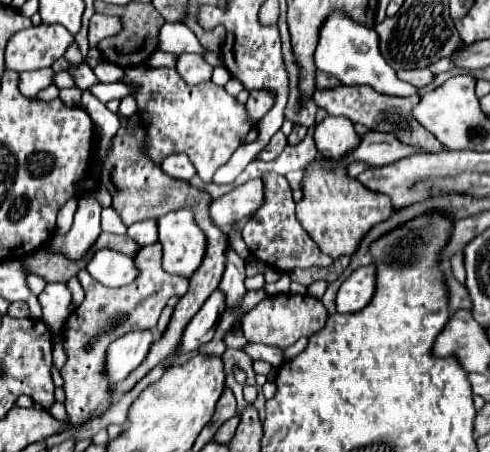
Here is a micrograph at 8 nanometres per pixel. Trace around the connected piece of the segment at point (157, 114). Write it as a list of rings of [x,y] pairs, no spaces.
[[[140,64],[126,68],[120,82],[134,86],[132,98],[138,104],[138,116],[146,130],[144,154],[156,164],[168,154],[186,154],[204,182],[212,182],[214,172],[228,162],[254,128],[246,104],[240,104],[224,86],[216,86],[210,80],[188,86],[174,68],[148,68]]]

